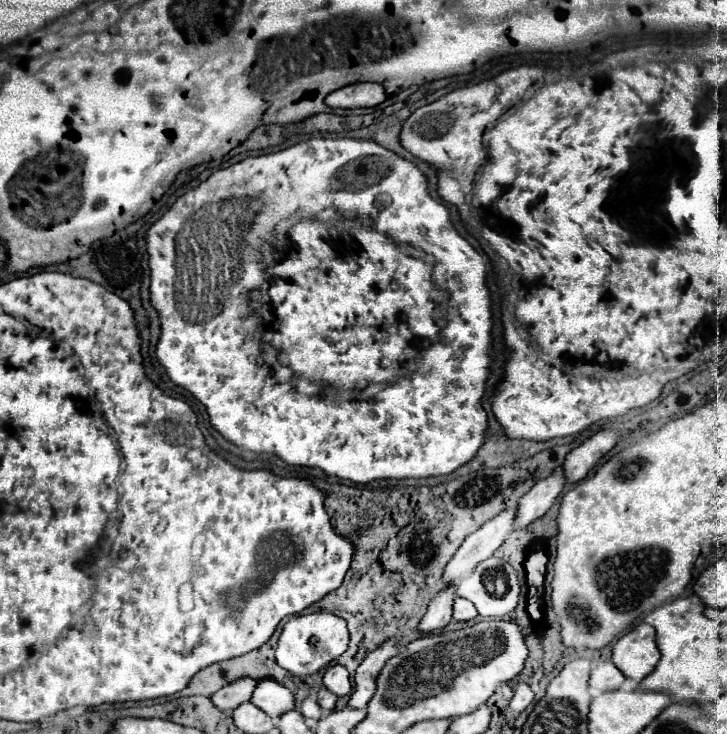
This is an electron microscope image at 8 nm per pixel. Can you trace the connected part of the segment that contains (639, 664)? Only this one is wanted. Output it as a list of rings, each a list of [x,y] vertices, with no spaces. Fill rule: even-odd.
[[[640,622],[634,626],[630,632],[626,632],[612,650],[612,662],[620,672],[634,680],[640,682],[652,668],[656,668],[660,660],[660,650],[656,646],[656,632],[650,624]]]

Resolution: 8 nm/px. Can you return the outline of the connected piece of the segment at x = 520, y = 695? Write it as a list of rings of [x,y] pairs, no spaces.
[[[520,682],[520,684],[514,688],[514,698],[510,700],[510,708],[512,708],[514,712],[524,712],[533,700],[534,692],[530,690],[530,686]]]

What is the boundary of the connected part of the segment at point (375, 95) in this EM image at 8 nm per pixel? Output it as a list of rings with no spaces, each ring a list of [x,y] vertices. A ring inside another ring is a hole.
[[[364,82],[364,84],[350,84],[332,92],[326,98],[326,104],[330,108],[372,108],[382,104],[386,98],[388,96],[384,92],[384,86]]]

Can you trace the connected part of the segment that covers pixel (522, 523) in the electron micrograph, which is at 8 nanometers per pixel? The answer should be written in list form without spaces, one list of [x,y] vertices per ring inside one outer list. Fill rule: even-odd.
[[[562,468],[552,472],[552,476],[536,482],[520,500],[516,506],[516,518],[514,518],[514,530],[522,530],[534,520],[542,518],[552,504],[556,502],[558,494],[564,490],[566,480]]]

